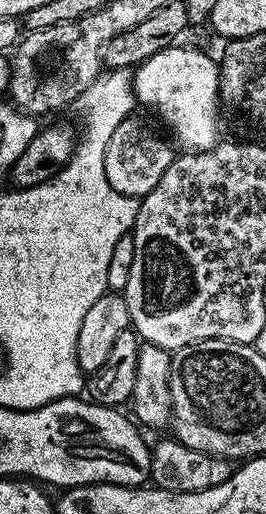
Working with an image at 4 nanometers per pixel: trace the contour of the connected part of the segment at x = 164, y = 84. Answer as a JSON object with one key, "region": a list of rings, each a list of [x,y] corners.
{"region":[[[173,46],[146,58],[139,68],[135,69],[133,90],[136,93],[137,101],[141,105],[149,104],[158,115],[164,119],[164,124],[172,128],[176,135],[175,143],[181,144],[181,149],[190,152],[201,152],[210,150],[215,144],[221,143],[220,136],[220,108],[222,101],[220,98],[220,65],[215,59],[211,60],[204,52],[199,52],[196,48],[180,48]]]}

